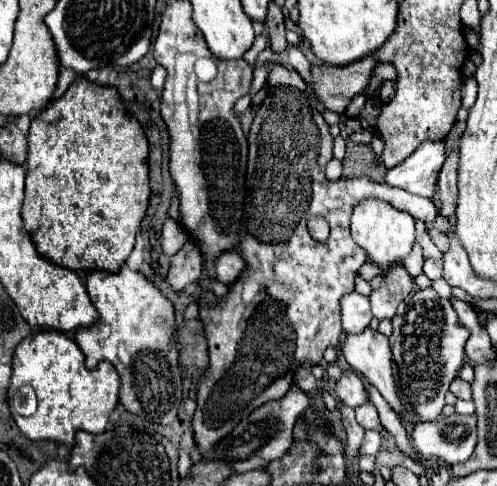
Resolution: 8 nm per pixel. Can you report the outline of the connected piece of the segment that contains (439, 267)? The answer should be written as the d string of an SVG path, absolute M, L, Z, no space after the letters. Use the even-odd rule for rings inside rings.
M427 259L423 265L423 273L433 281L443 275L443 261L441 259Z

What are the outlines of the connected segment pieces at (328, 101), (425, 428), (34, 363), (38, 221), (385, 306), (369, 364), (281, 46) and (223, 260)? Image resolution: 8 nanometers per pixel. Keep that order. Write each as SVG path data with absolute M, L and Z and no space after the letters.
M363 57L363 61L355 61L355 65L311 65L311 81L309 89L313 97L323 103L325 109L343 113L349 101L363 91L367 85L371 71L375 67L375 57Z
M453 413L447 419L443 415L439 415L435 421L427 421L427 423L417 423L413 433L411 433L411 445L415 449L415 453L421 457L423 463L433 461L433 459L441 459L449 465L465 461L471 457L475 443L477 443L477 431L475 431L475 415L459 415Z
M39 331L17 345L9 393L15 393L21 385L31 385L39 401L39 407L31 417L15 415L21 433L31 441L53 439L69 447L75 443L77 431L105 431L109 415L119 403L117 397L121 389L119 375L109 361L101 361L95 369L87 369L77 343L61 331Z
M77 77L79 83L73 83L65 93L63 97L55 99L39 117L35 117L31 121L31 127L29 127L29 151L27 151L27 172L25 177L25 203L23 203L23 211L21 211L21 217L23 217L23 223L25 223L25 229L27 233L31 235L31 239L35 241L37 245L37 251L49 259L51 263L55 265L61 265L61 267L67 267L67 269L103 269L103 271L109 271L109 273L117 273L119 267L127 261L129 253L133 251L133 245L135 245L135 237L137 237L137 231L141 227L141 221L145 217L145 211L149 207L149 197L151 197L151 185L149 185L149 165L147 165L147 157L149 157L149 143L147 143L147 137L145 137L145 131L141 127L141 123L137 119L133 119L127 109L125 109L125 103L119 95L119 91L115 87L103 87L103 85L95 85L95 83L89 83L87 77Z
M395 265L387 271L385 283L371 293L371 309L379 319L393 319L397 305L409 297L413 287L413 277L403 265Z
M369 327L367 331L357 335L345 335L341 341L341 353L357 373L361 373L373 387L379 389L379 393L391 405L391 409L399 417L403 417L405 407L397 395L393 379L389 339L377 329Z
M271 1L269 3L269 13L267 13L267 29L269 29L269 41L271 41L271 49L275 53L283 53L287 49L287 39L285 39L285 17L281 7Z
M223 251L213 261L213 267L215 267L217 281L221 281L221 283L227 285L227 283L233 283L239 277L239 273L245 267L245 261L241 259L241 255L237 251Z

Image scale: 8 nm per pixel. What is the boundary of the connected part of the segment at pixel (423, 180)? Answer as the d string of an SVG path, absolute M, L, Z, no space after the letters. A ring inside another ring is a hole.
M425 141L413 155L403 163L385 173L385 183L389 187L405 189L413 195L433 197L437 187L437 177L445 161L443 141Z

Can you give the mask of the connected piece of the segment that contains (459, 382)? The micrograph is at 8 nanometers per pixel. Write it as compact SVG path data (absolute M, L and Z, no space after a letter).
M455 377L451 381L451 389L449 389L457 399L471 399L471 385L465 383L461 377Z

